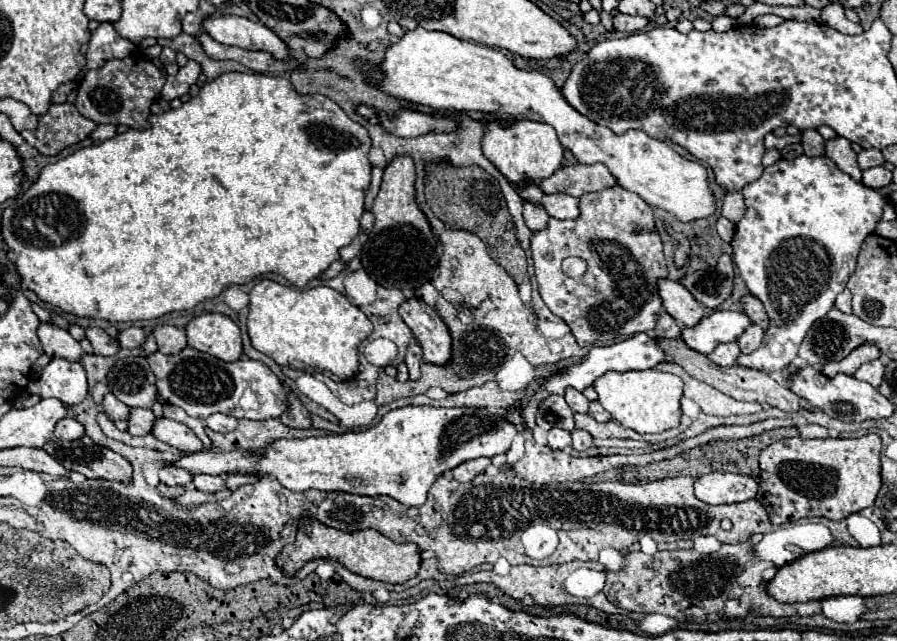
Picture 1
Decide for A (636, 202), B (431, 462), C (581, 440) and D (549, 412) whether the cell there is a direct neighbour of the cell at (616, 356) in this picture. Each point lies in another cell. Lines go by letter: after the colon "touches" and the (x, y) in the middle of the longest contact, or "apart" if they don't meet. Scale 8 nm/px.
A: touches (641, 332)
B: touches (510, 421)
C: apart
D: touches (540, 401)

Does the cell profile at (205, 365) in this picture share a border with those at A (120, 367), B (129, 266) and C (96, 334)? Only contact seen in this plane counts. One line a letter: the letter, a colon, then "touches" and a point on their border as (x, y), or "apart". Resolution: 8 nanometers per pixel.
A: touches (154, 376)
B: apart
C: apart

